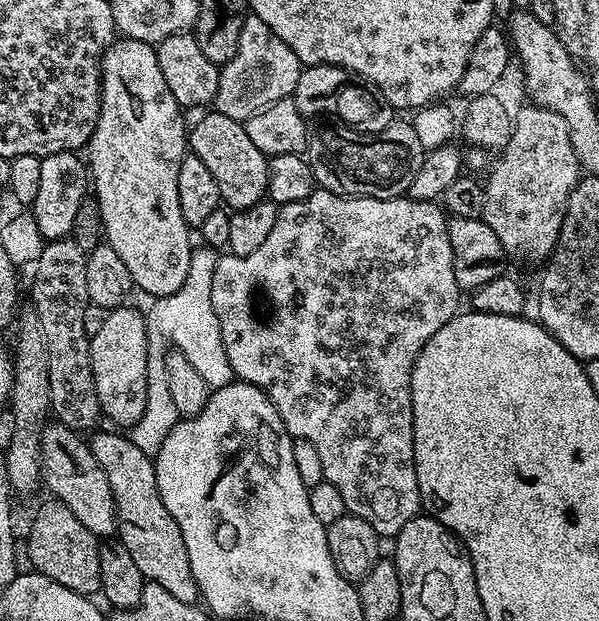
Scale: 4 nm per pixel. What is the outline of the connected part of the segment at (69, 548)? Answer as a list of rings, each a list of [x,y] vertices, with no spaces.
[[[51,497],[48,503],[39,507],[31,528],[27,531],[27,555],[38,574],[49,577],[49,581],[57,581],[57,585],[65,585],[65,589],[73,589],[73,593],[95,597],[100,594],[101,557],[99,556],[100,540],[69,510],[61,500]]]

